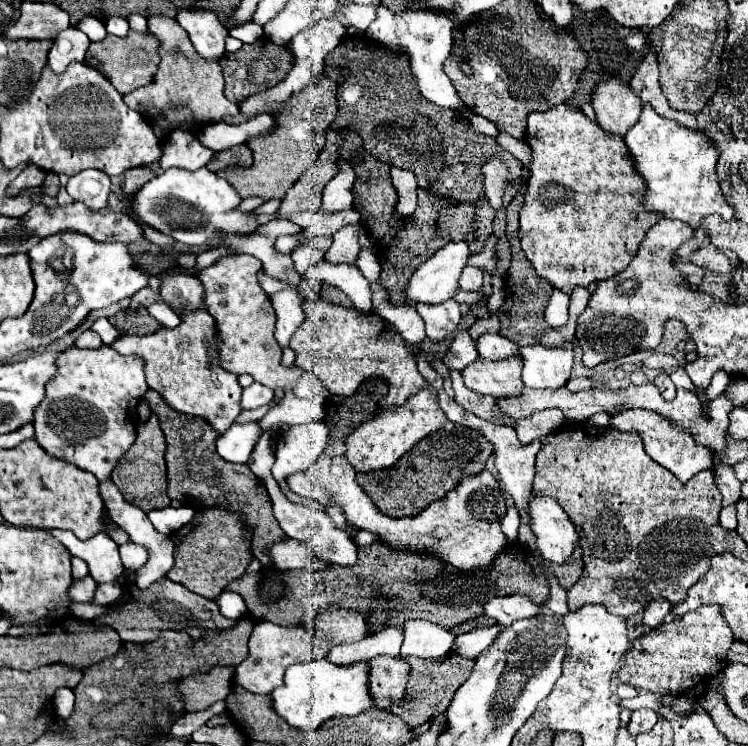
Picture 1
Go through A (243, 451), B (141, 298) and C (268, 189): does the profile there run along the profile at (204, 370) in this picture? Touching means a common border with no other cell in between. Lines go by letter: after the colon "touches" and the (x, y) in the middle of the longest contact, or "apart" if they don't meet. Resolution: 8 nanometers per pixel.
A: touches (227, 430)
B: touches (161, 296)
C: apart

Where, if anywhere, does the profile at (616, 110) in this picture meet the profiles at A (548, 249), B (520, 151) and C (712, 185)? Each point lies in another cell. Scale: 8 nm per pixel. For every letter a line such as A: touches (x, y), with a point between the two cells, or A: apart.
A: touches (608, 131)
B: apart
C: touches (636, 121)

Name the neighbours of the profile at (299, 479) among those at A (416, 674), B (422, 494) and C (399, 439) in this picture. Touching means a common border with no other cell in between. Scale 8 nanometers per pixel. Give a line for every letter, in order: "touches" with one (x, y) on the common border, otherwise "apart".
A: apart
B: touches (433, 501)
C: touches (350, 463)

